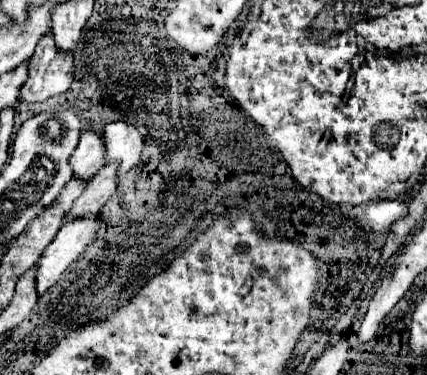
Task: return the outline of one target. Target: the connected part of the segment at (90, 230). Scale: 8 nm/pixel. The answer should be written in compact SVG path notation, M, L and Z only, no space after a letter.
M75 219L65 223L55 239L47 245L41 259L37 261L37 293L43 295L51 289L63 275L63 271L73 263L87 247L87 243L95 237L99 229L99 221L93 219Z

